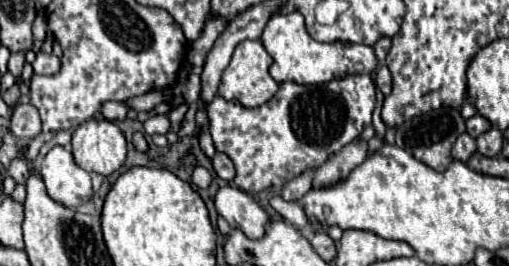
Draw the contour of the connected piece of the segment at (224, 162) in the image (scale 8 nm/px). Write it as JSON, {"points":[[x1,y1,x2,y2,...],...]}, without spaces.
{"points":[[216,154,214,160,212,160,212,166,216,170,216,174,222,178,222,180,234,180,236,176,236,170,234,170,234,164,232,160,226,156,226,154]]}

